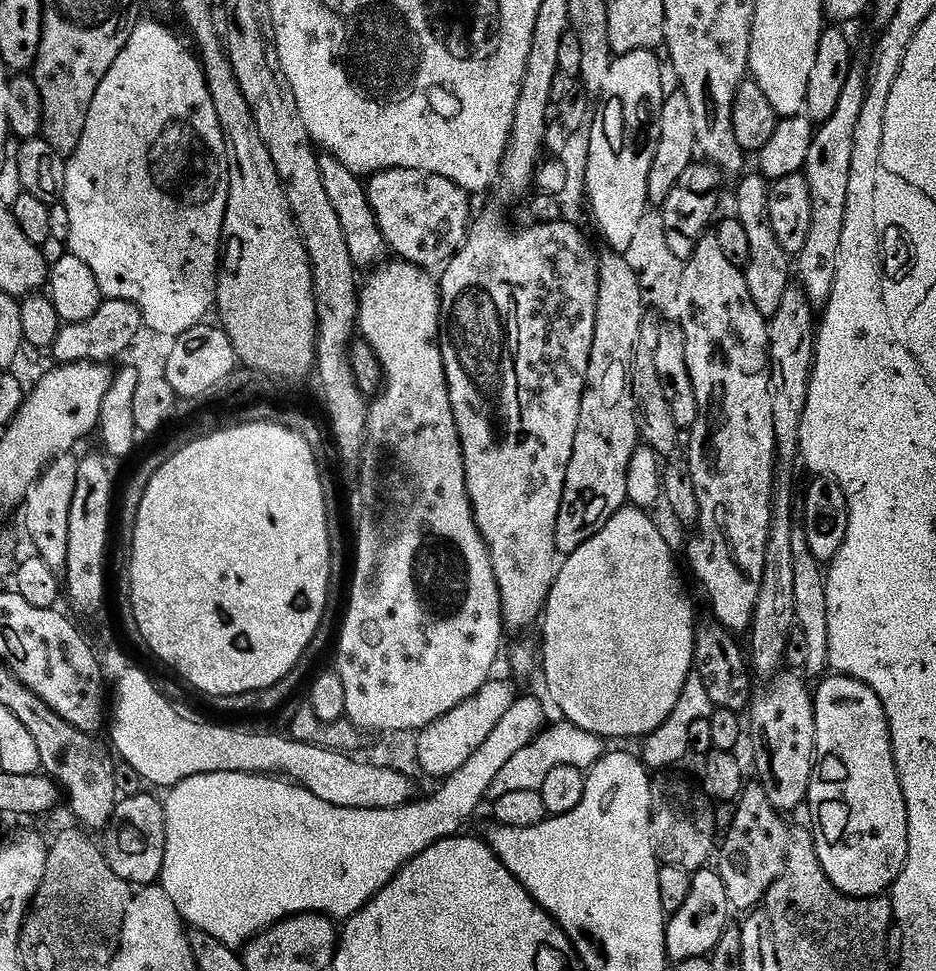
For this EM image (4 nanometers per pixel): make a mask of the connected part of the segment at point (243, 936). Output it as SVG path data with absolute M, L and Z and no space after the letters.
M517 695L512 701L510 710L498 718L491 729L490 734L486 734L486 739L480 743L458 766L458 770L451 772L449 776L443 777L436 788L433 796L428 796L425 800L413 798L406 804L396 804L393 808L351 808L350 806L338 806L310 794L310 790L300 787L295 782L289 782L284 778L277 778L272 774L257 774L255 772L207 772L206 774L194 774L182 782L172 785L167 789L163 797L164 821L166 822L166 842L164 843L164 857L162 858L162 870L160 871L159 885L170 894L170 902L180 912L180 919L191 925L192 928L201 928L206 934L218 938L223 944L229 946L243 946L256 935L257 932L263 932L264 929L275 924L278 920L283 920L285 916L291 916L294 912L323 912L325 916L331 916L333 921L343 922L357 912L371 896L386 882L390 882L393 874L402 867L407 860L413 860L426 846L438 842L447 836L457 835L464 824L472 816L472 811L479 806L488 796L488 787L494 774L514 755L514 750L522 750L526 742L530 742L537 736L540 729L545 727L544 708L532 696Z

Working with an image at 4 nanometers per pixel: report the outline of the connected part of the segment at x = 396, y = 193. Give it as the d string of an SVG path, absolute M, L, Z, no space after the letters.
M384 168L367 177L366 191L384 243L399 259L432 270L447 262L463 244L470 224L470 196L450 178L417 168Z

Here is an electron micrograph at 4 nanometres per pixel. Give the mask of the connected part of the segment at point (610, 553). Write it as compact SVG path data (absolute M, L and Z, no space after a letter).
M625 506L613 514L609 520L597 530L593 536L586 538L578 550L567 553L559 561L555 569L552 585L548 591L548 601L544 603L542 625L544 624L544 648L542 644L542 668L544 664L544 684L548 687L548 696L556 703L559 715L574 726L582 726L582 730L590 730L596 736L637 736L643 737L653 732L661 722L674 710L674 702L678 702L678 694L693 671L692 650L694 623L692 624L692 604L684 593L684 584L676 573L676 564L672 561L672 548L660 528L648 517L643 508Z

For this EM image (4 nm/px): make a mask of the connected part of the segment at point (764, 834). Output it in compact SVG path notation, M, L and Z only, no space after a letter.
M745 783L739 796L734 801L732 821L728 824L728 833L723 833L718 844L718 855L714 860L714 867L720 873L722 886L726 886L726 898L733 909L744 908L752 910L763 901L764 893L768 887L779 878L784 868L784 859L788 853L788 841L790 839L790 824L783 820L785 818L774 806L770 804L769 798L764 793L765 785Z

